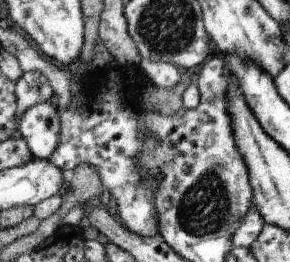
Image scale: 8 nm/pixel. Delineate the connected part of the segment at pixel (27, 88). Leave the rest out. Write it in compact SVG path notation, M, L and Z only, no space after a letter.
M38 70L26 72L17 81L18 132L24 114L35 105L50 102L54 95L50 80Z

